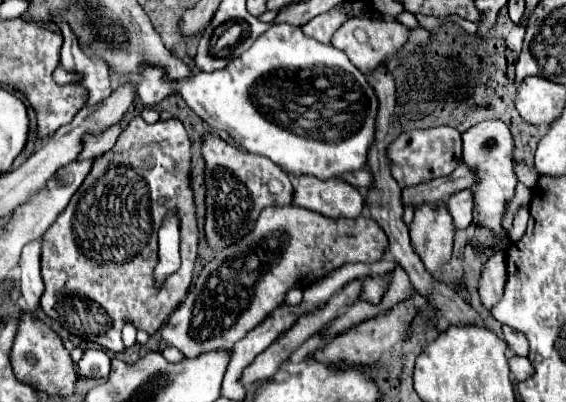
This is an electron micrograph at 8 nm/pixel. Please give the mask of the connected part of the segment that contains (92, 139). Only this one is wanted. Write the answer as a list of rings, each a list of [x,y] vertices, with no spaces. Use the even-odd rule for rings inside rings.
[[[118,123],[106,128],[106,130],[102,130],[100,134],[86,134],[82,138],[82,152],[78,154],[76,160],[78,162],[80,160],[92,160],[92,158],[108,152],[114,146],[120,132],[122,132],[122,128]]]

